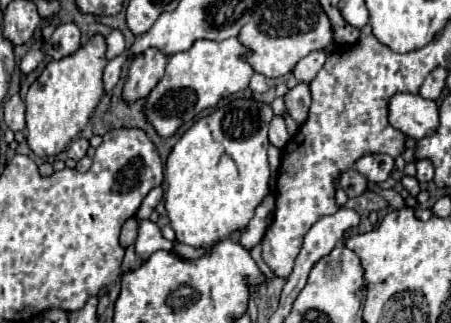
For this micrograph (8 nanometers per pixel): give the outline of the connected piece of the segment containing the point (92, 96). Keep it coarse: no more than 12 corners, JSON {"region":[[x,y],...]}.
{"region":[[105,38],[53,60],[29,86],[27,142],[57,156],[103,90]]}

